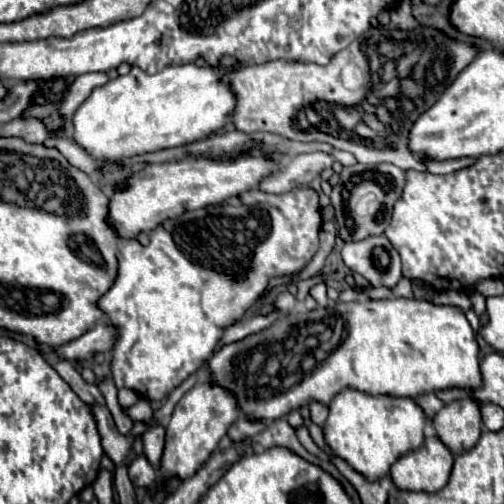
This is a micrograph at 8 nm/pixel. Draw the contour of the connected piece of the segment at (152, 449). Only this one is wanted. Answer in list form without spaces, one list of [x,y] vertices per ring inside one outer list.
[[[152,426],[144,434],[144,456],[148,462],[158,470],[160,468],[160,458],[164,452],[164,428],[162,426]]]

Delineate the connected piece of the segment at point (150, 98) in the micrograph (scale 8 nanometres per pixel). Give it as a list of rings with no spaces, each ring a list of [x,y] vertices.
[[[222,56],[218,66],[196,66],[194,62],[182,66],[166,66],[158,74],[146,74],[138,66],[134,66],[126,76],[118,76],[108,80],[104,86],[98,86],[84,104],[76,110],[74,124],[74,140],[86,148],[98,160],[122,160],[136,154],[146,154],[162,148],[184,146],[202,138],[208,138],[216,130],[220,130],[234,114],[236,98],[230,90],[230,84],[224,82],[224,74],[238,70],[238,60],[230,56]]]

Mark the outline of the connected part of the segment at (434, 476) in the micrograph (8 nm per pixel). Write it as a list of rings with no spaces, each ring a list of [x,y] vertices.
[[[426,436],[418,450],[402,456],[390,470],[400,490],[438,492],[450,480],[454,454],[438,436]]]

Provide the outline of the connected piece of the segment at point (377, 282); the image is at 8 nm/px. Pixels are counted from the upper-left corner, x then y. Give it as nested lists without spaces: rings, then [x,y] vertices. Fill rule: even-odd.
[[[374,236],[362,242],[344,244],[342,260],[352,272],[364,276],[374,288],[394,288],[402,278],[400,256],[386,236]]]

